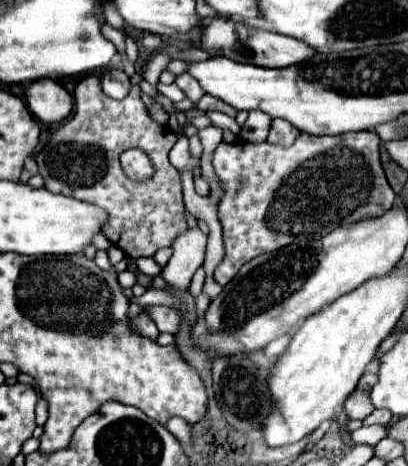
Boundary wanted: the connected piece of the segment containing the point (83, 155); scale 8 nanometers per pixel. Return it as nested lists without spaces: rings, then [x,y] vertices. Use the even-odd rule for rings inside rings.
[[[87,75],[77,83],[73,99],[73,119],[61,125],[47,147],[37,155],[45,187],[51,193],[63,193],[105,209],[107,221],[103,235],[131,259],[153,257],[157,249],[169,247],[173,239],[187,229],[181,177],[167,157],[177,135],[169,127],[149,121],[151,117],[139,97],[139,87],[133,87],[129,97],[115,101],[103,93],[99,77]],[[129,147],[141,147],[145,153],[155,153],[153,179],[137,183],[125,177],[119,155]]]

